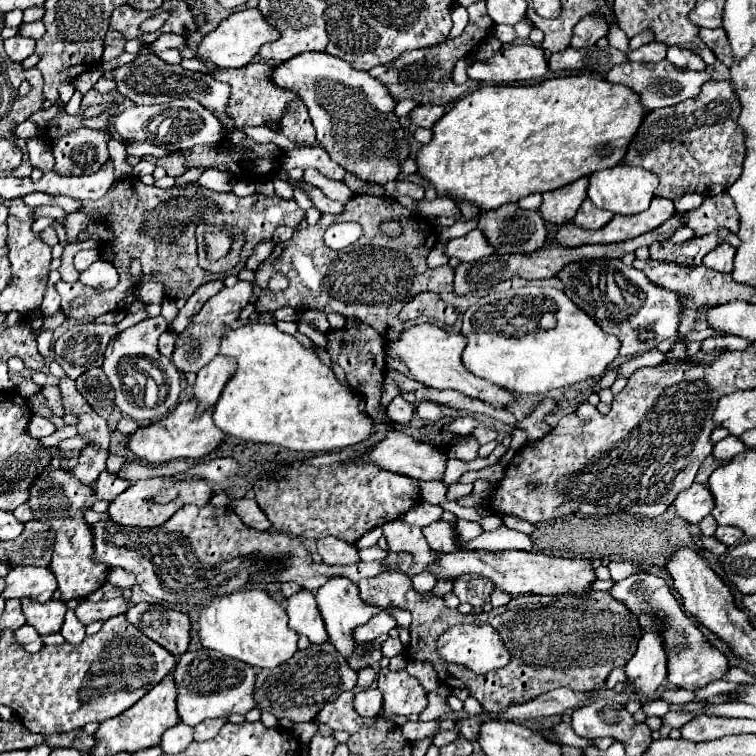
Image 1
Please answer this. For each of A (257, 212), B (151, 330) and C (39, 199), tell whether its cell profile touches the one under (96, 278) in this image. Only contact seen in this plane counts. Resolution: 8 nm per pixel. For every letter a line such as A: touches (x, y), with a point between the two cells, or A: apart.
A: touches (118, 277)
B: apart
C: apart

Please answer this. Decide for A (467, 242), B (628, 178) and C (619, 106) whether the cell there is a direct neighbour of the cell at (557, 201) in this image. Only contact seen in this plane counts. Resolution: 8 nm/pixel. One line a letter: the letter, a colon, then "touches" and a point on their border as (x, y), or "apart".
A: apart
B: touches (587, 187)
C: touches (566, 185)

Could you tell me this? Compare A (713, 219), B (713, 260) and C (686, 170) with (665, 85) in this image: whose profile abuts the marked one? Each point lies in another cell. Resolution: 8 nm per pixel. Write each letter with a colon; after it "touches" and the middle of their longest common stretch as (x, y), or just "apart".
A: apart
B: apart
C: touches (681, 101)

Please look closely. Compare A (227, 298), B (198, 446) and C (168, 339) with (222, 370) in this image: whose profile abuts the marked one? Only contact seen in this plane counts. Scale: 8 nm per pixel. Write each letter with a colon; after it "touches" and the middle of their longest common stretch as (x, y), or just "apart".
A: touches (207, 363)
B: touches (196, 407)
C: apart

